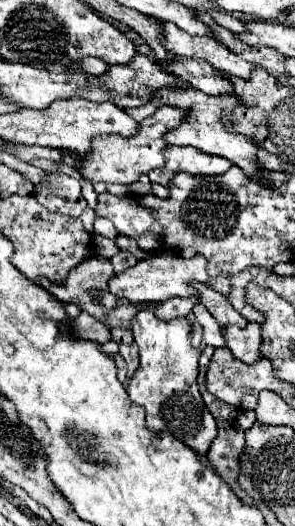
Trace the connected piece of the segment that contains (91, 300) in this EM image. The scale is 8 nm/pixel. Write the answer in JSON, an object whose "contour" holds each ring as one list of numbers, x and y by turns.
{"contour":[[91,254,85,262,81,262,79,266,75,266,69,276,65,278,65,282,61,284,53,284,49,282,47,278,41,278,37,284,43,286,51,296,55,296,57,300,61,302,71,302,71,304,77,304,81,310,89,312,91,316,95,316,97,320,105,318,105,314,109,314,109,310,113,306,117,306,117,298,113,298,113,294,109,294,109,288,107,288,107,282,109,278,113,276,113,266,109,262,109,258,103,258,99,254]]}

